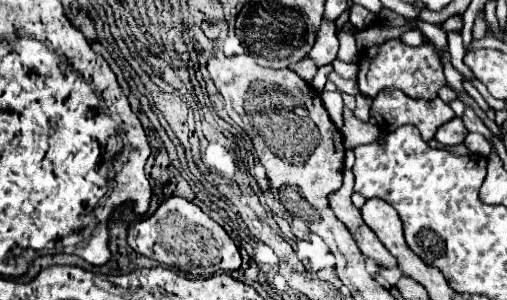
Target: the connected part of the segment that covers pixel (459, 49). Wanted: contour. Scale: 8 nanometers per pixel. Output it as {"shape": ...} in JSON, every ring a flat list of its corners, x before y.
{"shape":[[447,32,448,47,451,55,451,62,454,68,465,77,474,77,472,71,464,64,465,49,461,33]]}

